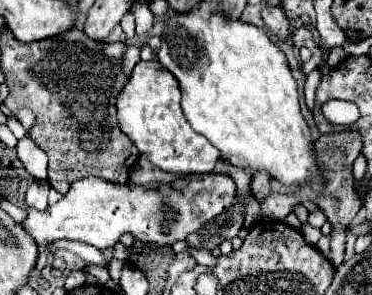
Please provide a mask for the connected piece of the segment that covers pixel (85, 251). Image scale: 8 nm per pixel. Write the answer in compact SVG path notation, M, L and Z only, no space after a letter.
M58 240L52 244L51 252L58 249L68 249L76 255L80 255L88 265L102 265L102 267L108 267L108 259L104 257L104 253L100 253L96 247L90 247L90 245L84 245L84 243L76 243L76 241Z

